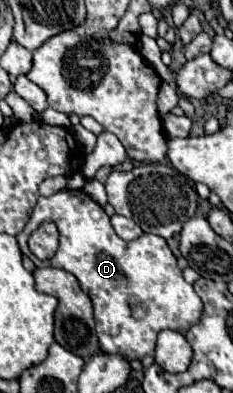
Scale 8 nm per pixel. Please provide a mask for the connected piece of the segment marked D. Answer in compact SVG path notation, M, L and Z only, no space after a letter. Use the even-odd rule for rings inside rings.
M62 189L50 197L40 197L28 225L16 239L20 251L30 257L36 267L58 267L78 279L82 291L92 299L96 335L104 353L122 353L128 359L142 359L154 353L158 331L172 329L184 333L184 329L198 323L202 315L202 301L194 287L184 281L166 239L152 233L144 233L132 243L120 239L106 211L82 189ZM46 221L58 227L60 245L52 259L40 261L30 253L28 237ZM132 299L144 309L144 317L134 317Z

